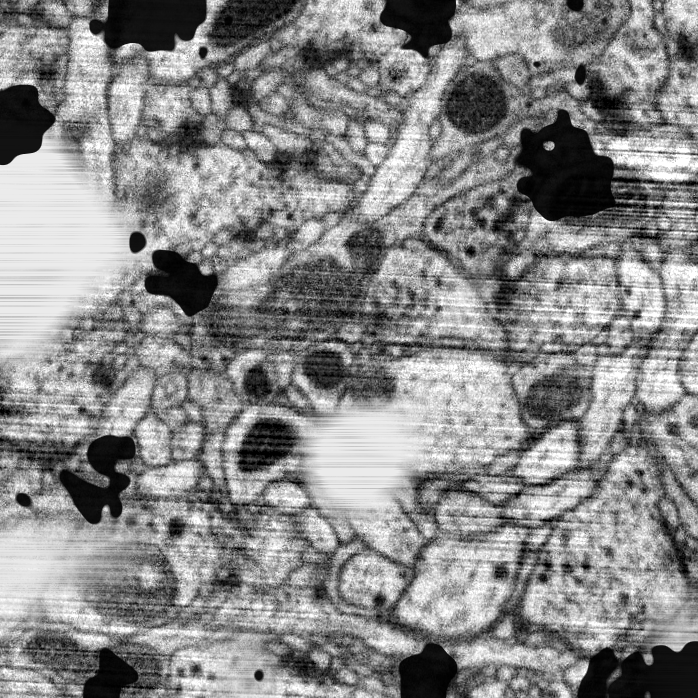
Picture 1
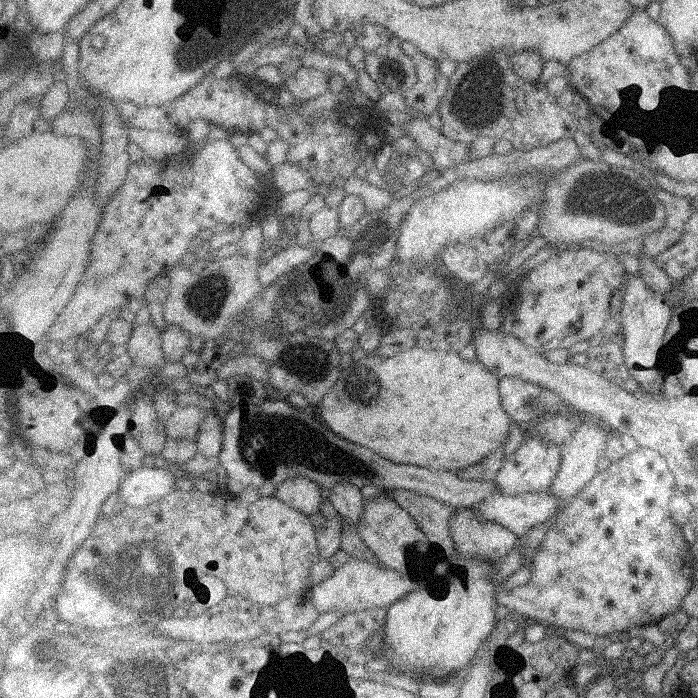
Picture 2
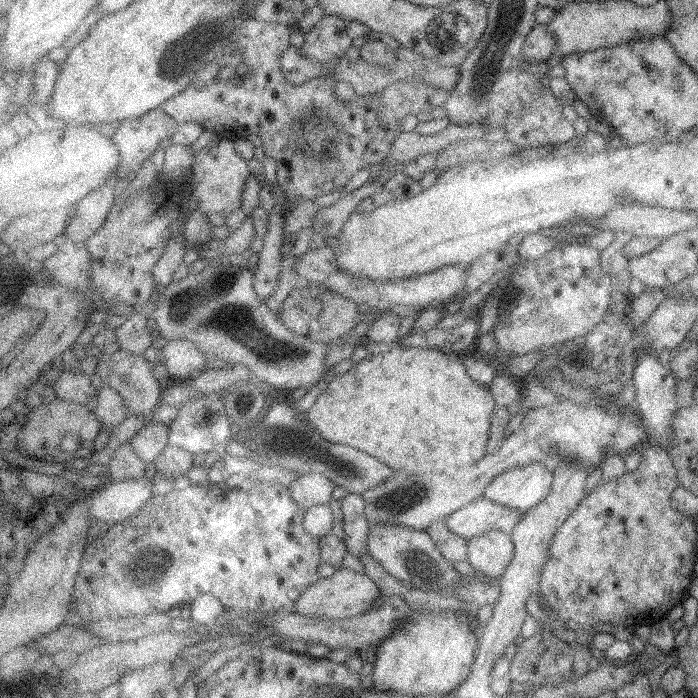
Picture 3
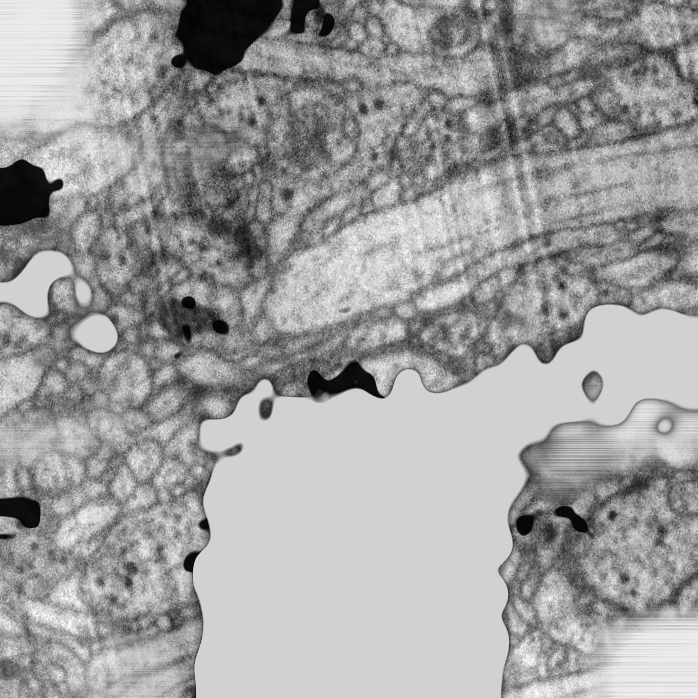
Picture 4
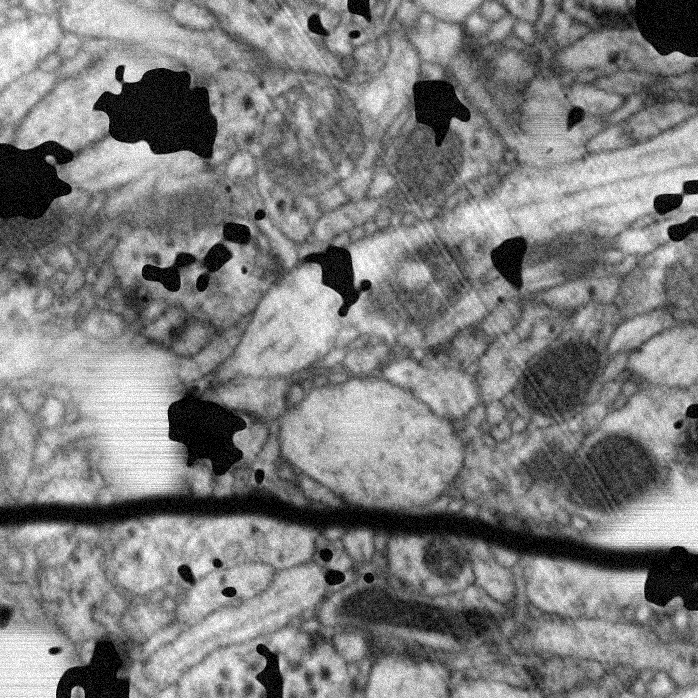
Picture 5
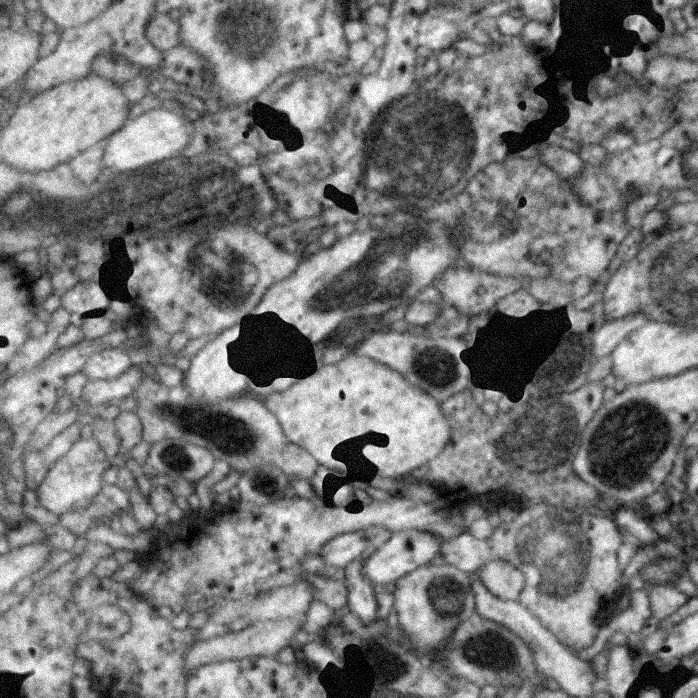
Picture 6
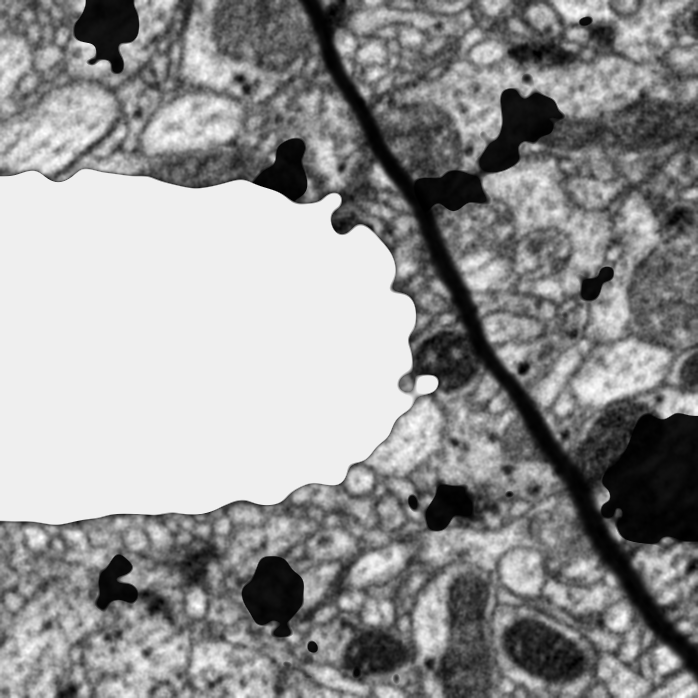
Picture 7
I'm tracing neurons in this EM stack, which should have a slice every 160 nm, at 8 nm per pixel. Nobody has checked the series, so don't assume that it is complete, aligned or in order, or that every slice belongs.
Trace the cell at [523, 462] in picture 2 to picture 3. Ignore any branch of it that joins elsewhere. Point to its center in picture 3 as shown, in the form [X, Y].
[523, 488]

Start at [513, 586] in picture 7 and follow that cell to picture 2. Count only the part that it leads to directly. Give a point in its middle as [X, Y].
[475, 538]

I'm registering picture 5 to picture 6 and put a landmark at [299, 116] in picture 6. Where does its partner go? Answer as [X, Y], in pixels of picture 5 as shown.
[299, 124]

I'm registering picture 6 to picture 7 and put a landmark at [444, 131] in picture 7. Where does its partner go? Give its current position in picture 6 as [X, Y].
[459, 122]

